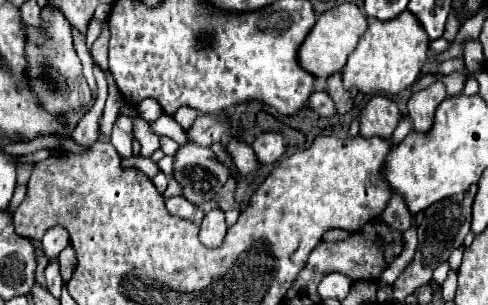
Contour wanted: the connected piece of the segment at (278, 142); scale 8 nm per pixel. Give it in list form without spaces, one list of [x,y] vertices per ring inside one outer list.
[[[262,133],[252,143],[252,149],[260,165],[272,165],[284,153],[284,139],[278,133]]]

